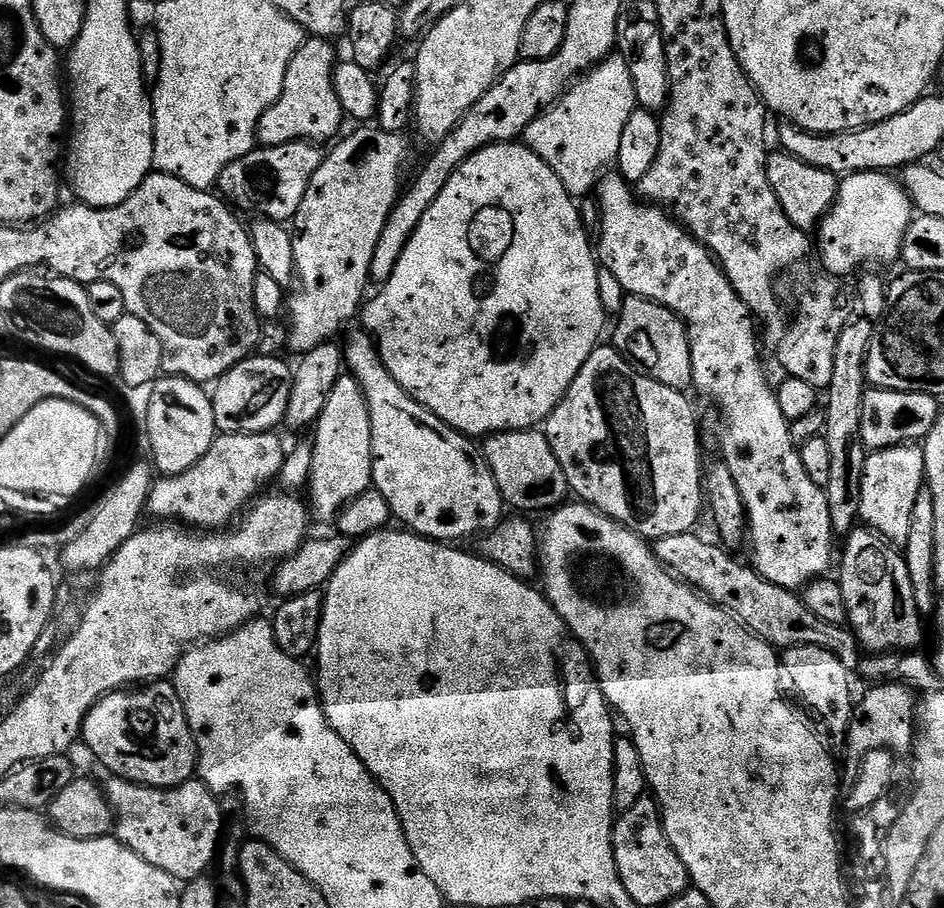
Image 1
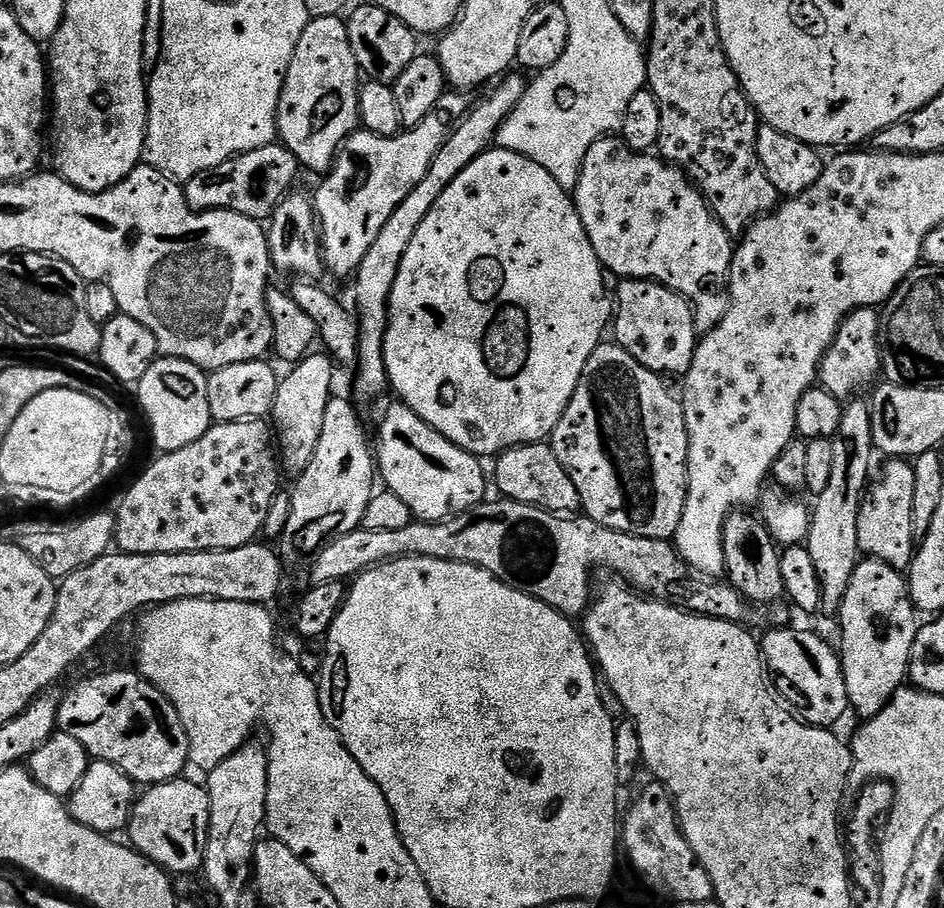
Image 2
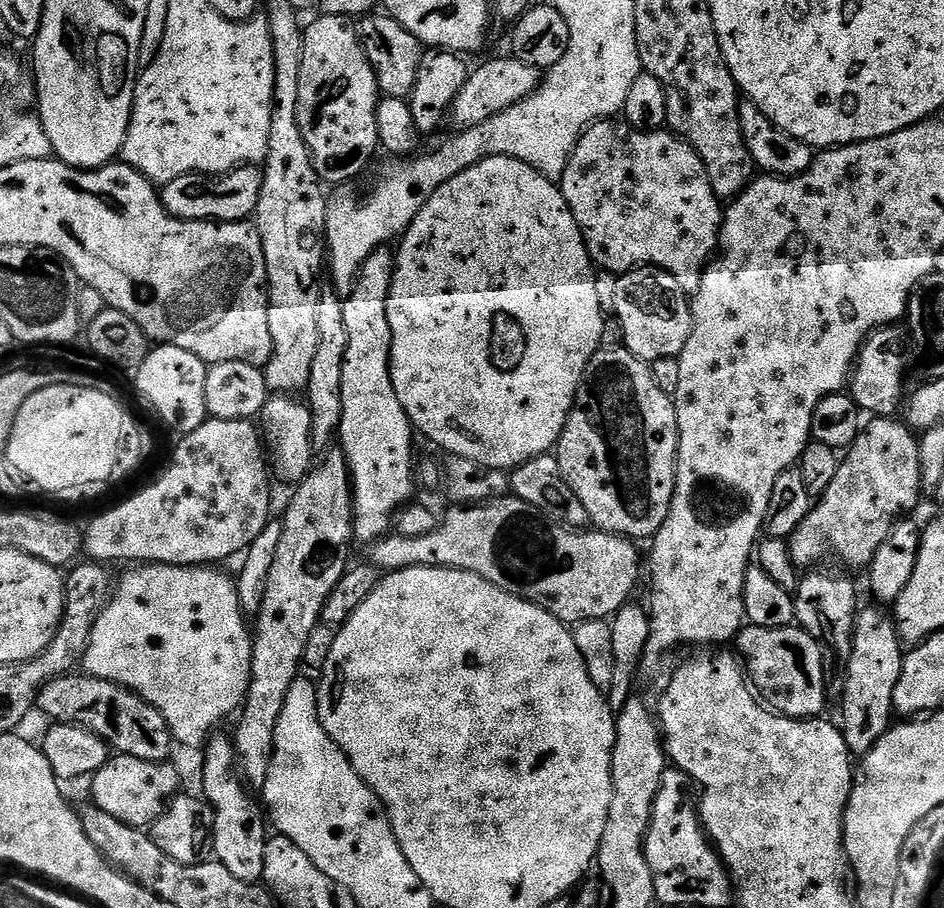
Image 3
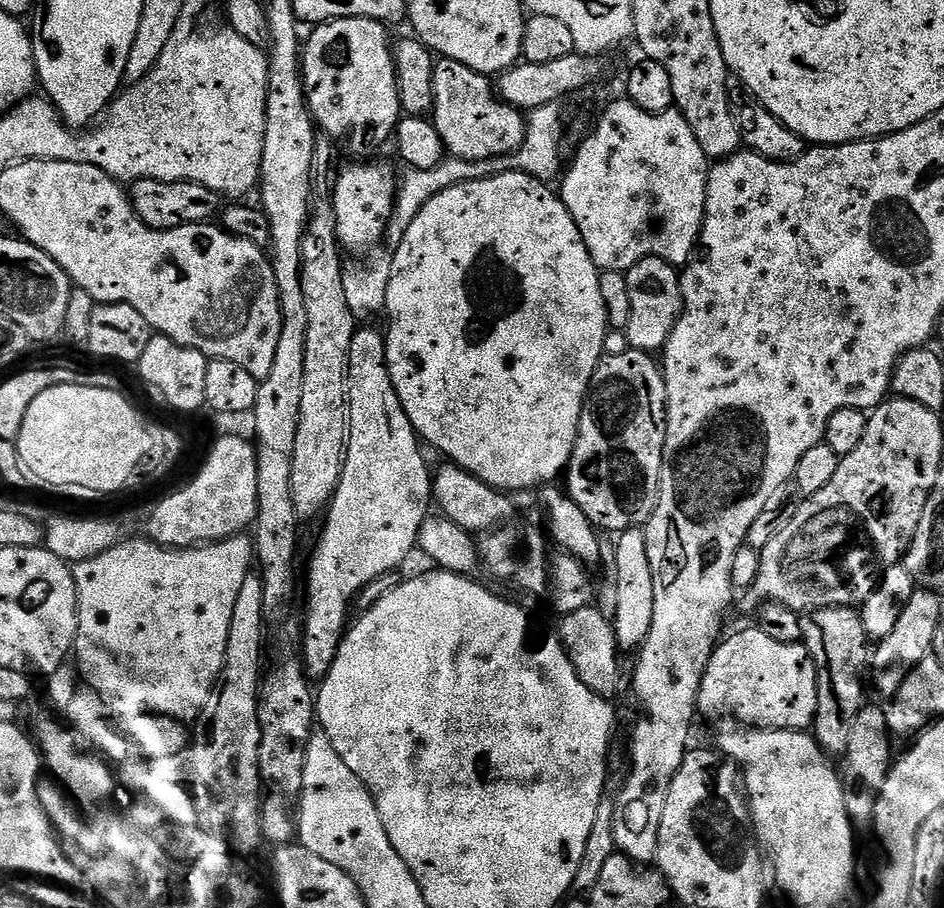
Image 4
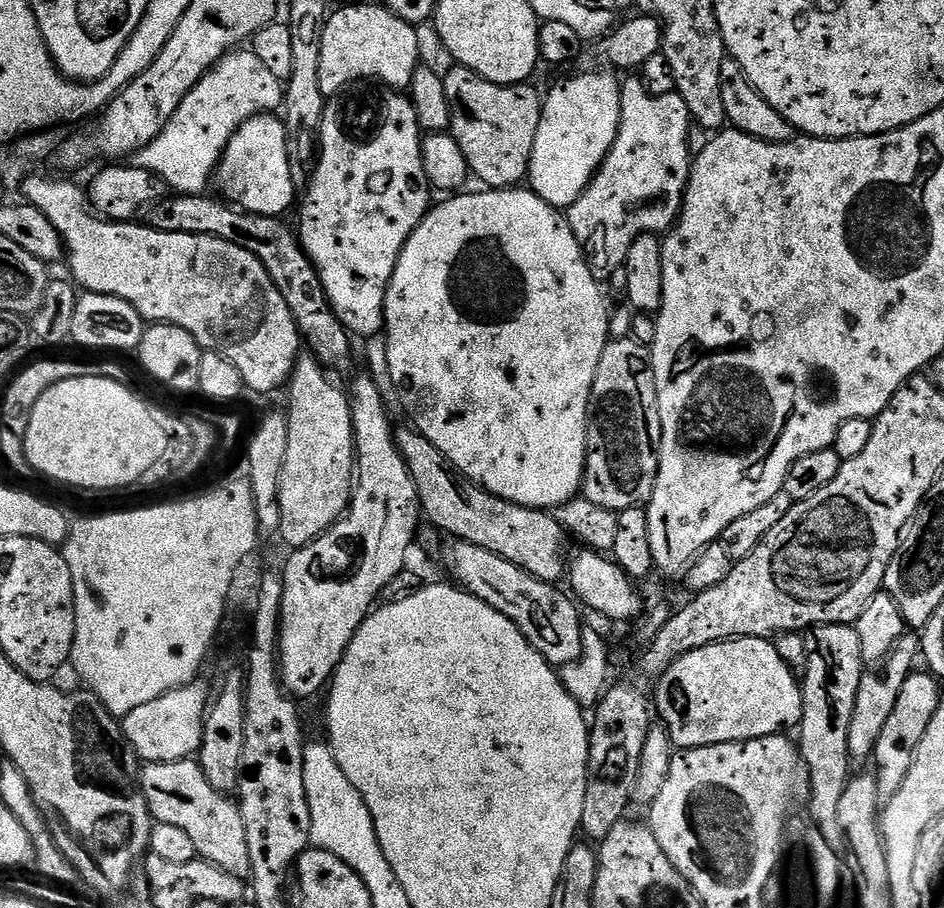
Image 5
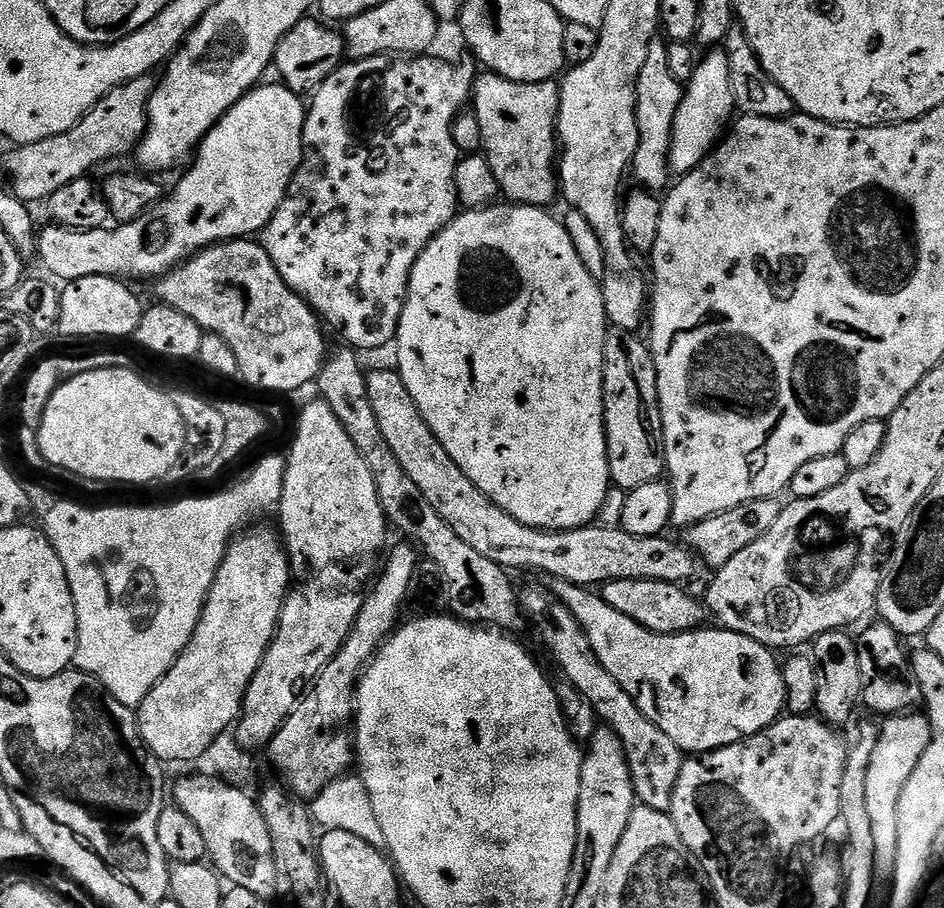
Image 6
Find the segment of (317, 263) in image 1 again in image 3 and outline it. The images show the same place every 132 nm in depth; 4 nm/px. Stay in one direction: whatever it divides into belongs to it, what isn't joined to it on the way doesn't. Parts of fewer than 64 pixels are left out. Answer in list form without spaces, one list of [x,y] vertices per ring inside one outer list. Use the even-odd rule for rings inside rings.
[[[504,54],[497,60],[488,60],[477,68],[473,67],[462,90],[456,92],[450,109],[453,129],[463,130],[470,126],[478,126],[486,122],[486,118],[494,118],[494,114],[502,114],[502,110],[510,110],[510,106],[534,94],[540,86],[541,79],[541,69],[526,66],[526,62],[518,62],[510,54]]]

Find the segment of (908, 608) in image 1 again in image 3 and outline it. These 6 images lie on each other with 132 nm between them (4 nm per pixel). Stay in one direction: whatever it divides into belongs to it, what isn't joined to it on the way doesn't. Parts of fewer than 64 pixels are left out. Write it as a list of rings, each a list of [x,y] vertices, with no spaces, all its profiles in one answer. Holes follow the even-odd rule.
[[[861,607],[852,630],[852,653],[846,661],[844,678],[844,724],[842,731],[846,746],[853,757],[863,758],[894,724],[892,703],[894,686],[902,674],[906,655],[905,645],[896,632],[896,622],[883,607]]]

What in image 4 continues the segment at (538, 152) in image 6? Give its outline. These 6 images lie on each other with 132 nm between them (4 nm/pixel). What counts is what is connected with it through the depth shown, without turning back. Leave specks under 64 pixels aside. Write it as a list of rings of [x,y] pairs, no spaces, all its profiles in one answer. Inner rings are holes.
[[[443,58],[436,60],[434,106],[430,113],[430,119],[435,124],[445,149],[451,155],[463,160],[489,160],[495,156],[509,156],[511,152],[518,151],[528,134],[528,121],[525,113],[500,99],[493,81],[489,77],[482,72],[470,70],[470,66],[462,66],[462,62]]]

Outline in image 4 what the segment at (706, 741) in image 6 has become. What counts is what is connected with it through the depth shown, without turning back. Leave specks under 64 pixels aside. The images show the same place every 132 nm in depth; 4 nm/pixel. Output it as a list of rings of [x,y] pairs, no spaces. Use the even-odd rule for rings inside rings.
[[[755,626],[744,628],[732,637],[721,639],[708,663],[708,669],[702,674],[698,712],[701,717],[709,716],[720,720],[723,716],[733,716],[733,721],[753,728],[781,728],[791,732],[811,729],[816,722],[818,710],[818,682],[816,681],[816,663],[803,643],[791,644],[778,642],[762,634]]]

